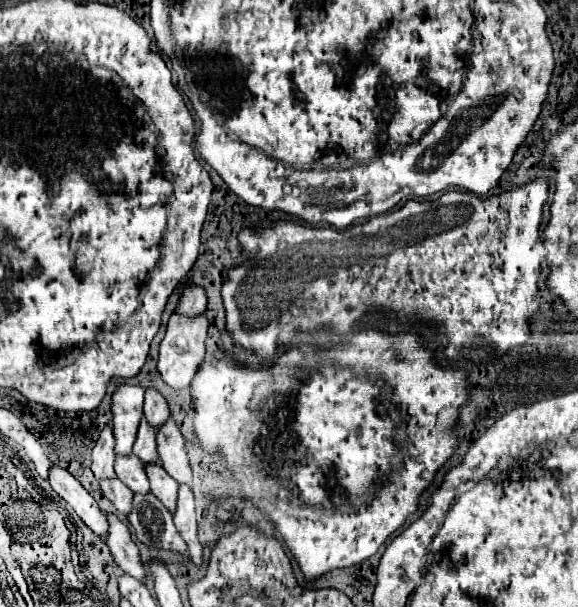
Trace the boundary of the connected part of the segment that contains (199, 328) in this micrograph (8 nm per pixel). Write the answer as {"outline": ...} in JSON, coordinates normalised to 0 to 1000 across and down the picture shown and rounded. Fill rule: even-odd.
{"outline":[[[298,514],[294,527],[291,527],[291,540],[287,540],[287,554],[277,567],[277,590],[273,590],[273,610],[284,623],[284,629],[304,643],[325,639],[329,626],[336,623],[349,590],[353,590],[353,560],[360,550],[360,524],[356,517],[336,517],[336,521],[322,521],[322,517],[308,517]]]}

